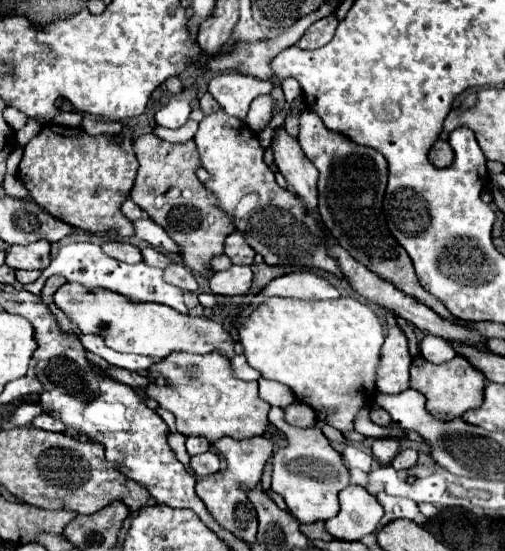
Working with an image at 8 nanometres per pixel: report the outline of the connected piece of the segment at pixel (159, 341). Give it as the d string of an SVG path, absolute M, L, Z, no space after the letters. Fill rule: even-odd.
M68 282L54 294L54 304L78 326L82 334L100 334L106 346L118 352L144 354L150 358L166 358L170 352L190 352L190 354L210 354L222 352L224 356L236 356L234 340L230 332L220 322L204 316L180 314L170 306L128 300L112 290L96 288L86 290L78 282Z

